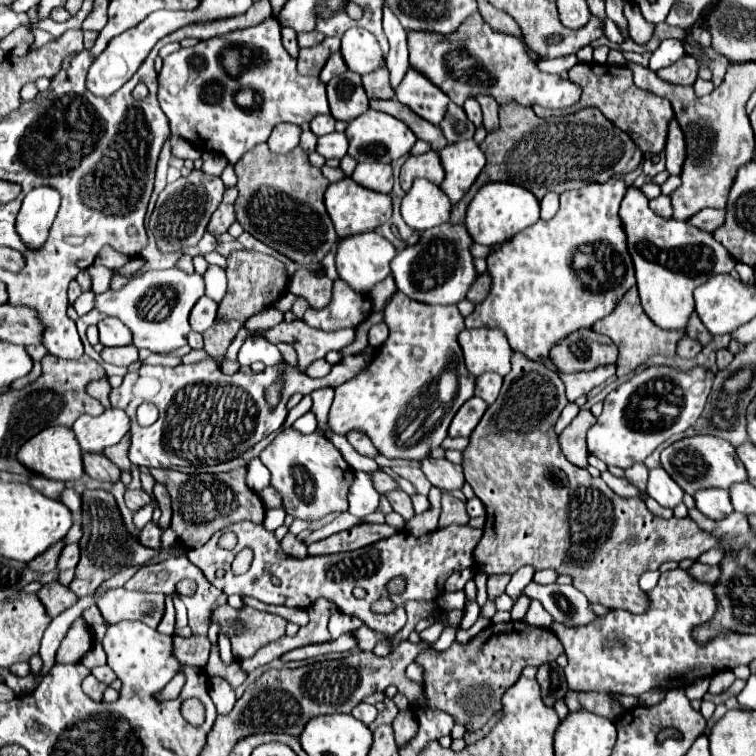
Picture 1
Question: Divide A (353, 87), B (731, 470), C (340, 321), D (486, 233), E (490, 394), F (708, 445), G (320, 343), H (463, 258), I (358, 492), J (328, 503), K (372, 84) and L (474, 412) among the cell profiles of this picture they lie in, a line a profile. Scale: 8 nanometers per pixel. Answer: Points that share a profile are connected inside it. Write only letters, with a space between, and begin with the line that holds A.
A
B F
C
D
E
G
H
I
J
K
L

